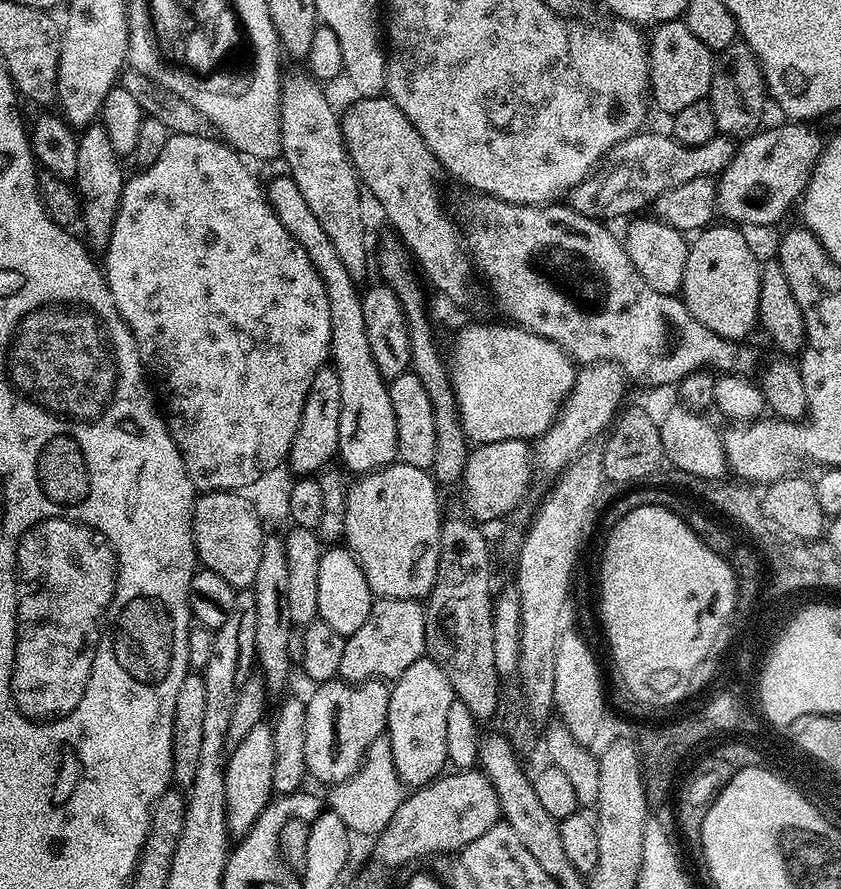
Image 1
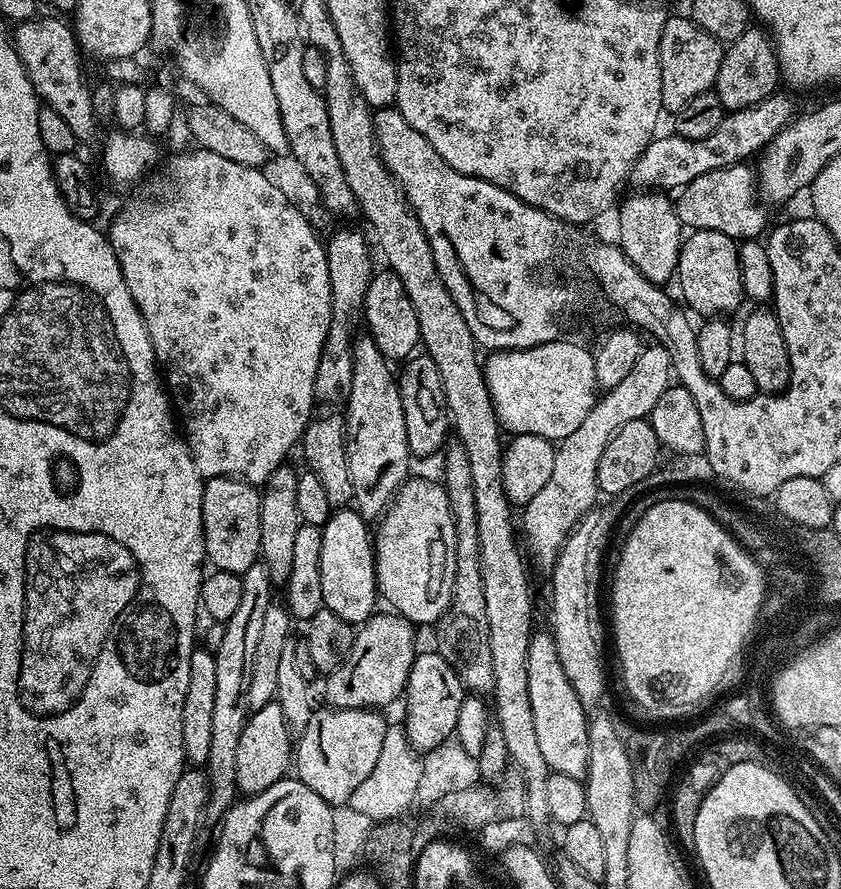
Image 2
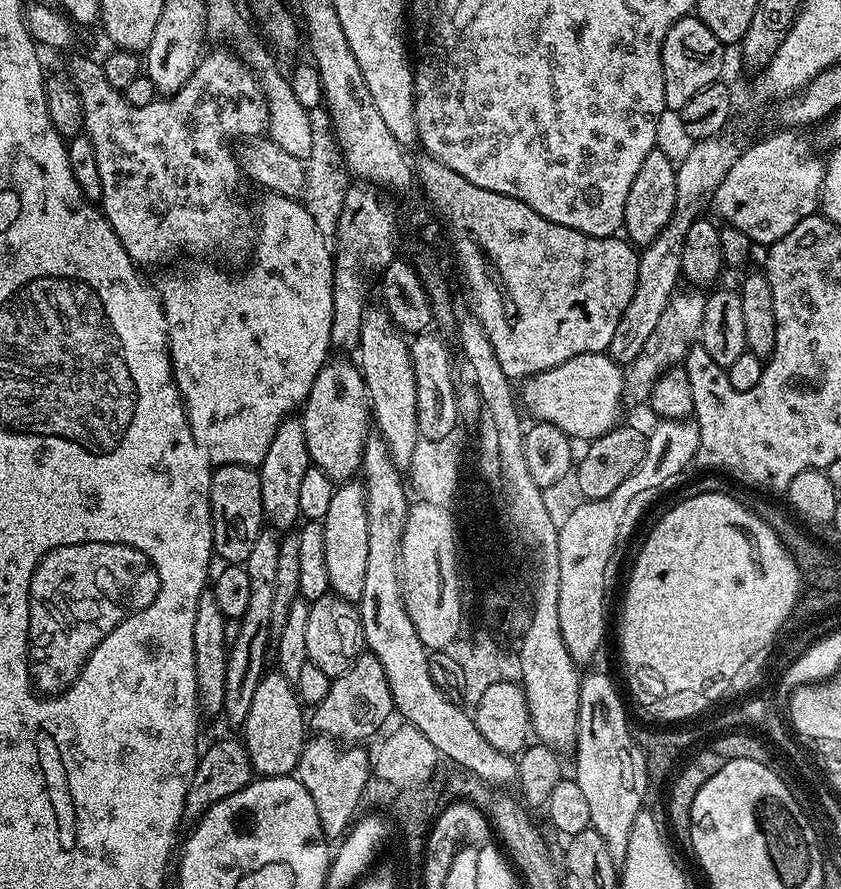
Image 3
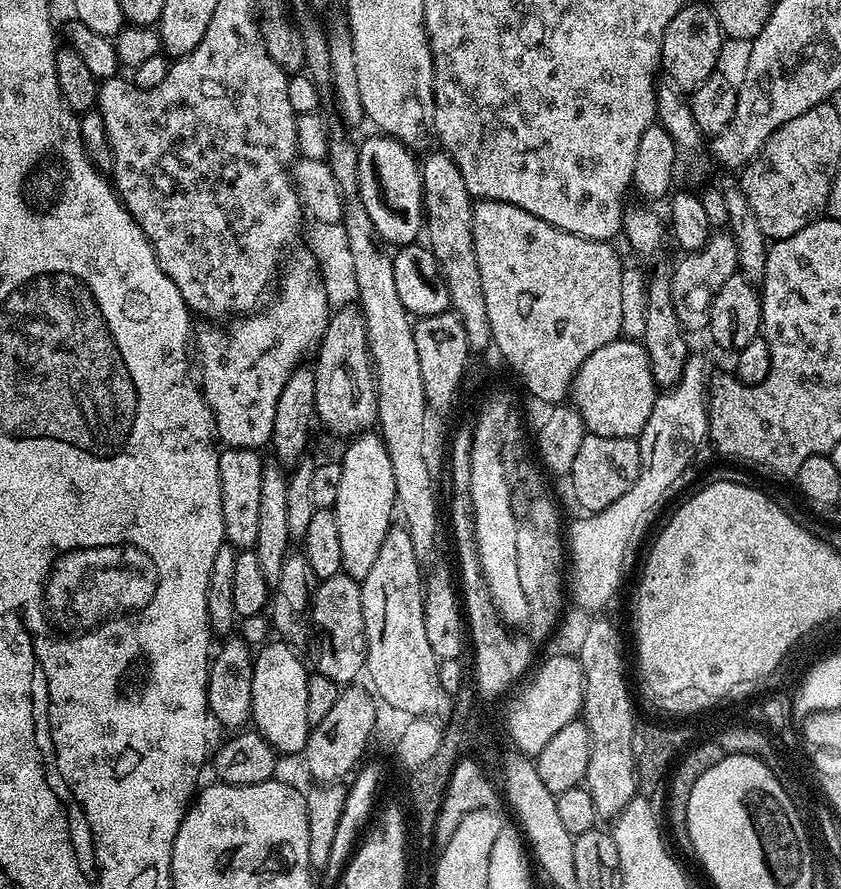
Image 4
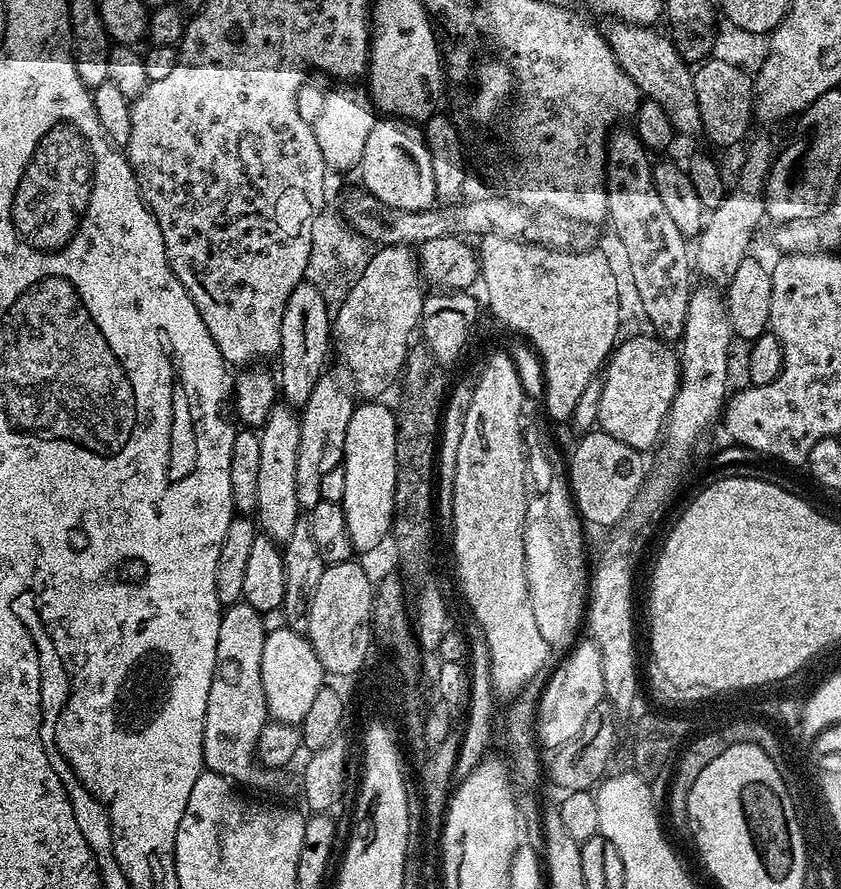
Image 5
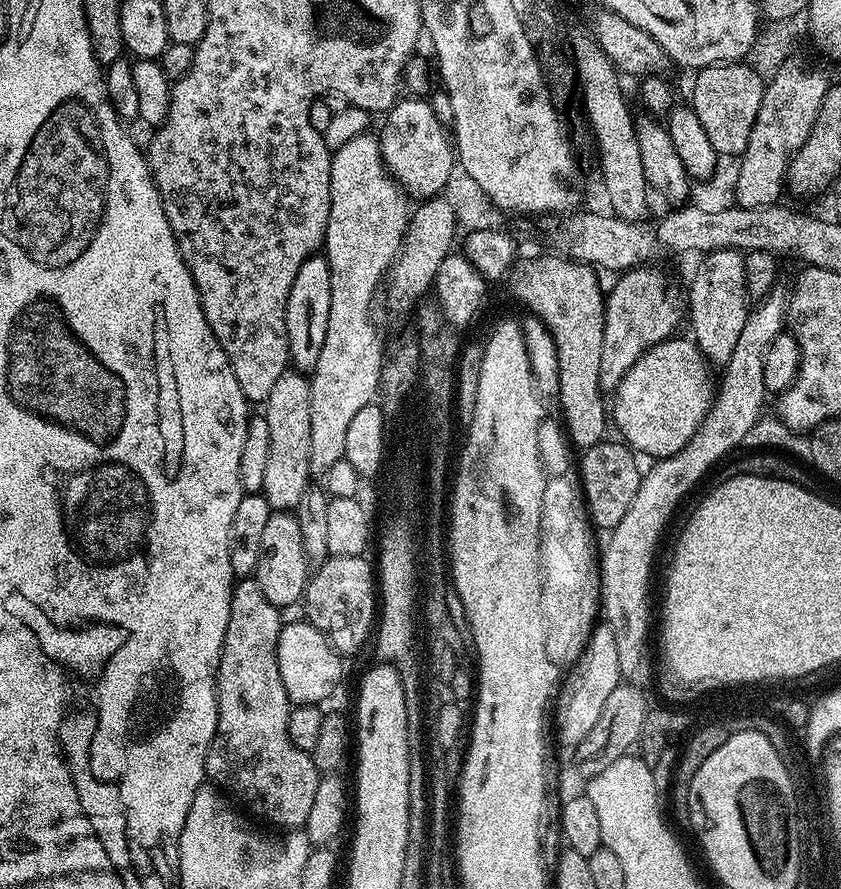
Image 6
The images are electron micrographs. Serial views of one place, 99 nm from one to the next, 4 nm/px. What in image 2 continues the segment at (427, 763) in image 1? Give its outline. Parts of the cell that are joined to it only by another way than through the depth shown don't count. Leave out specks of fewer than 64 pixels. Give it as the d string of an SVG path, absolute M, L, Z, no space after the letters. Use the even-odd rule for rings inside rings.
M421 651L410 666L408 684L404 687L402 705L404 704L404 721L402 727L408 739L412 741L417 752L421 754L434 751L455 733L458 722L458 710L466 695L464 683L454 674L450 662L442 658L439 652Z

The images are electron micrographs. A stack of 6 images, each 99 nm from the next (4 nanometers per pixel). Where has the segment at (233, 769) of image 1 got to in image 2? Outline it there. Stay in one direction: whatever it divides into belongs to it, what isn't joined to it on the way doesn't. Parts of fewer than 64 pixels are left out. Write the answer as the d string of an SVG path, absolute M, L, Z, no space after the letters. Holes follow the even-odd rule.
M275 702L262 706L262 710L251 713L242 730L242 739L238 741L238 770L236 771L237 789L245 797L256 796L266 786L274 786L274 782L285 779L289 775L294 764L294 734L288 728L285 716L282 714L282 706Z

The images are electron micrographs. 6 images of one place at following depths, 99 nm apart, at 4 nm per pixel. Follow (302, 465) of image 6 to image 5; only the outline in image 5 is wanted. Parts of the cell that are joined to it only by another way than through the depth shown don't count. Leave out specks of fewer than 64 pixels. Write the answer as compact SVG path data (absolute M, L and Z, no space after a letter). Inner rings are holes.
M277 402L259 429L259 434L262 447L258 465L258 502L254 516L263 535L282 546L290 538L290 534L294 534L294 526L298 526L302 518L297 489L300 442L300 418L297 409L290 404Z

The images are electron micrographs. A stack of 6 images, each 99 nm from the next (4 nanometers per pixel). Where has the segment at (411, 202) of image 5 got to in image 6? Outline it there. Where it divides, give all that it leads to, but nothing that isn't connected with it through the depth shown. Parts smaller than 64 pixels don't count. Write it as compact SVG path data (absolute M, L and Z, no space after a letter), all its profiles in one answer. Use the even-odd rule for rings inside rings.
M416 94L407 98L397 99L383 117L384 125L378 131L380 153L388 173L409 197L431 198L441 195L447 185L454 163L454 144L449 129L440 124L427 99Z

